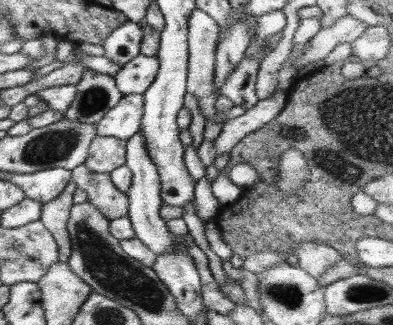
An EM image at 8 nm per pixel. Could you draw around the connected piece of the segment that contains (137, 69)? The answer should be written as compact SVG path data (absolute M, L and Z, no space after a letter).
M156 56L134 57L117 72L116 86L123 96L144 94L157 75L159 64Z

